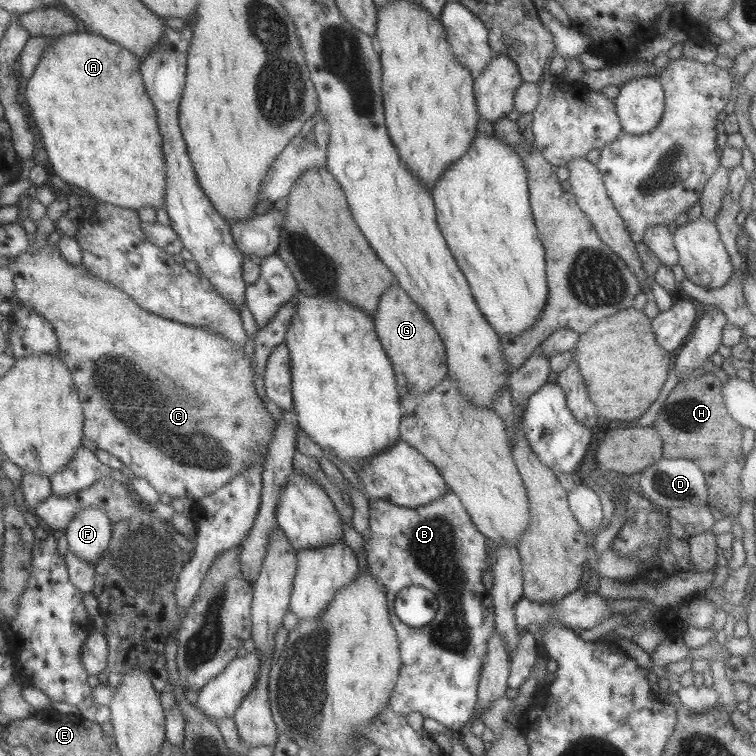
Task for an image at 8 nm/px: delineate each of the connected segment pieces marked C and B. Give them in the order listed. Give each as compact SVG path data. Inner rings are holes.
M27 233L29 247L21 251L19 255L13 258L7 258L9 265L6 267L13 274L13 286L15 286L15 295L18 302L39 313L52 326L58 344L58 357L71 373L73 385L77 389L77 396L80 400L82 414L84 416L82 426L82 436L93 442L96 448L104 450L118 458L123 465L135 475L143 478L155 489L155 492L167 494L171 499L188 498L193 501L211 495L215 490L221 488L231 481L231 478L238 476L241 472L246 472L247 467L257 460L257 463L263 464L269 439L273 435L275 422L271 414L267 412L265 405L260 398L260 391L253 385L254 372L251 370L250 360L243 350L237 350L231 346L229 340L223 340L221 336L207 332L199 326L187 326L175 320L161 318L156 314L151 314L143 310L133 299L123 291L115 288L111 283L99 279L97 276L89 273L89 270L81 264L72 266L63 259L59 249L54 245L46 243L43 246L35 245L35 233Z
M446 490L444 496L433 500L430 504L425 504L424 506L419 506L416 508L404 508L399 507L385 501L379 501L374 499L368 499L369 504L369 538L364 541L364 552L367 555L366 559L366 568L369 569L369 573L373 577L377 578L377 581L383 585L385 589L385 597L388 598L390 602L389 616L390 622L392 623L393 628L395 629L395 634L397 635L397 644L400 654L400 668L399 674L397 675L397 680L395 681L393 690L391 691L391 696L389 696L389 707L391 710L394 710L397 715L405 717L409 712L417 711L421 714L422 718L432 718L437 720L443 726L447 727L449 730L458 731L460 728L465 726L466 722L473 720L474 706L477 702L476 688L478 685L478 680L481 672L481 665L483 665L483 657L487 653L487 639L491 637L491 633L494 631L494 612L492 609L492 599L488 595L488 589L482 584L482 575L486 570L487 563L489 560L486 558L485 552L485 536L478 532L471 522L470 517L467 515L467 512L464 510L464 507L461 505L459 498L451 490ZM407 586L422 586L432 592L438 602L438 610L436 611L435 618L430 625L430 627L420 628L417 630L412 630L409 626L405 626L399 621L399 618L393 614L392 600L397 596L397 592L401 588L407 588Z

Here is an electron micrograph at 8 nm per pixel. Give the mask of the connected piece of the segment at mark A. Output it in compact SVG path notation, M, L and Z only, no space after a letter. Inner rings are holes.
M78 30L69 34L61 34L50 40L47 49L44 50L41 59L34 72L27 80L23 82L21 92L25 98L25 104L29 108L28 116L33 120L37 132L41 134L41 142L47 154L47 160L51 164L51 170L63 182L80 193L87 194L92 203L107 203L119 208L139 210L141 207L151 206L153 209L164 206L165 200L165 160L163 160L163 143L160 133L157 129L157 114L155 108L146 93L143 86L143 80L140 75L140 62L126 48L117 43L108 42L105 38L97 34L88 33L85 30Z

